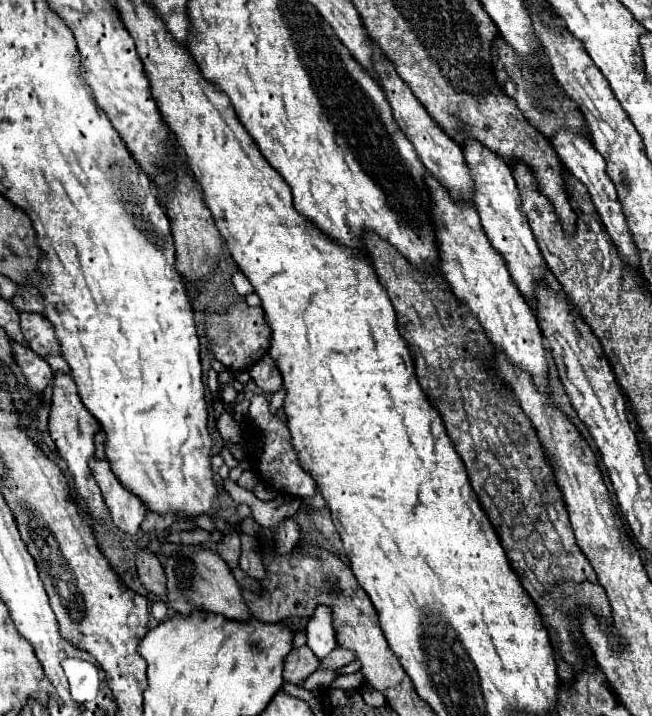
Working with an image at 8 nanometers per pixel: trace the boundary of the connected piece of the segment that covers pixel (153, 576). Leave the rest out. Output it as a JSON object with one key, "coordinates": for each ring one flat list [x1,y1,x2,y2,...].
{"coordinates":[[142,549,142,551,138,551,136,567,138,567,138,577,140,577,142,585,152,595,166,599,166,575,164,575,164,567,160,565,160,561,152,553]]}

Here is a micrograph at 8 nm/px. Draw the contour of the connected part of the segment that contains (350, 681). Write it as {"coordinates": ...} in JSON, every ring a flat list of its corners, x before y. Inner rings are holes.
{"coordinates":[[354,673,354,675,340,675,340,677,336,677,328,685,328,689,344,689,344,691,350,691,350,689,358,689,362,685,364,685,362,675,360,673]]}

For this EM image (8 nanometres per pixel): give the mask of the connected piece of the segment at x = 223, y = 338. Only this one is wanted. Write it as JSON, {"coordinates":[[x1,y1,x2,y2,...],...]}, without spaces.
{"coordinates":[[238,303,228,307,224,315,214,315,206,321,208,335,212,337,214,357,224,363,230,371,248,371,258,359,268,353,270,347,270,327,264,319,262,307,248,307,246,303]]}

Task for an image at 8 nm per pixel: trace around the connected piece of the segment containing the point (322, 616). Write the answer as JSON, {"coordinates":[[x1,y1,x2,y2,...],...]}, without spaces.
{"coordinates":[[320,605,306,625,306,637,308,637,306,645,314,651,318,659,324,659,336,647,336,633,330,615,332,615,330,609]]}

